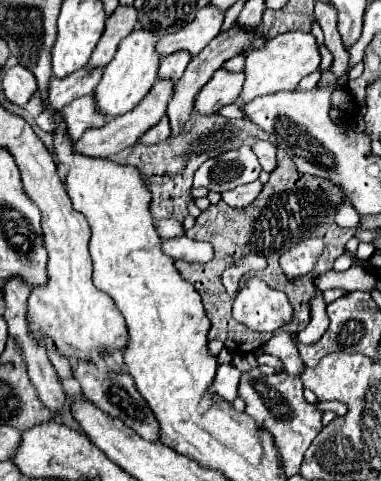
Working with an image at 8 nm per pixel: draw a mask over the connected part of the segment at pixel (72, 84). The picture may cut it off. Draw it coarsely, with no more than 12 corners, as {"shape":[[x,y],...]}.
{"shape":[[73,72],[49,80],[45,104],[61,110],[79,96],[93,94],[103,72]]}

